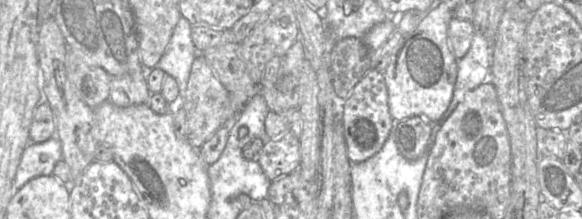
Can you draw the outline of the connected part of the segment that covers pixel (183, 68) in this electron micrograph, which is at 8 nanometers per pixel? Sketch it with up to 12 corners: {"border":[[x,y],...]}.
{"border":[[181,16],[155,67],[176,80],[183,105],[198,55]]}

